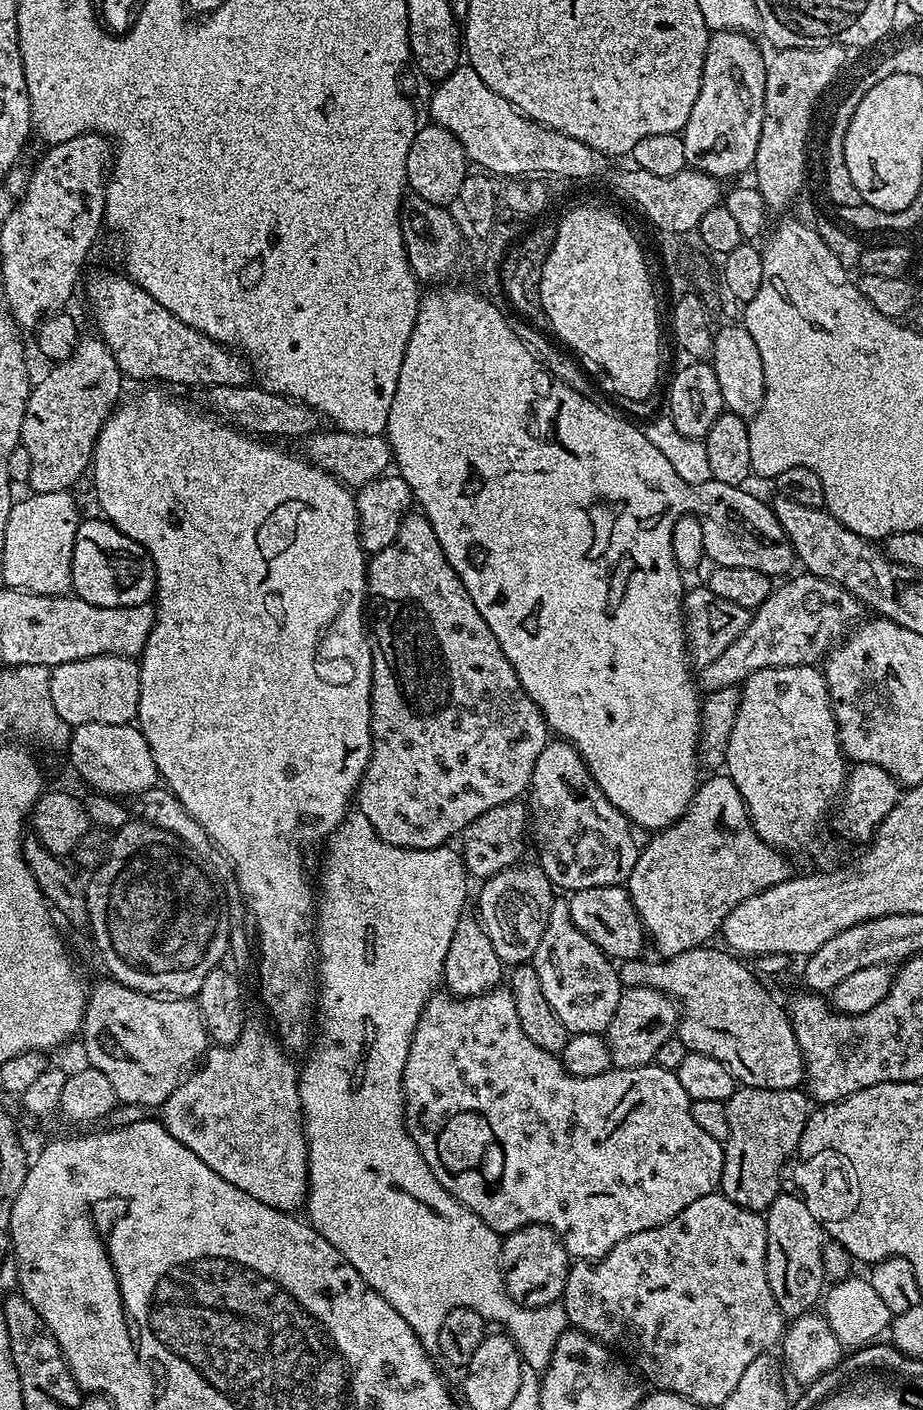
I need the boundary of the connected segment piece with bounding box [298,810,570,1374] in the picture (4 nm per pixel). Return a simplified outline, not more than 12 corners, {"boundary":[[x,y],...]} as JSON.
{"boundary":[[326,841],[299,1069],[307,1223],[431,1349],[452,1310],[529,1373],[563,1303],[404,1125],[412,1031],[470,877],[452,846]]}

